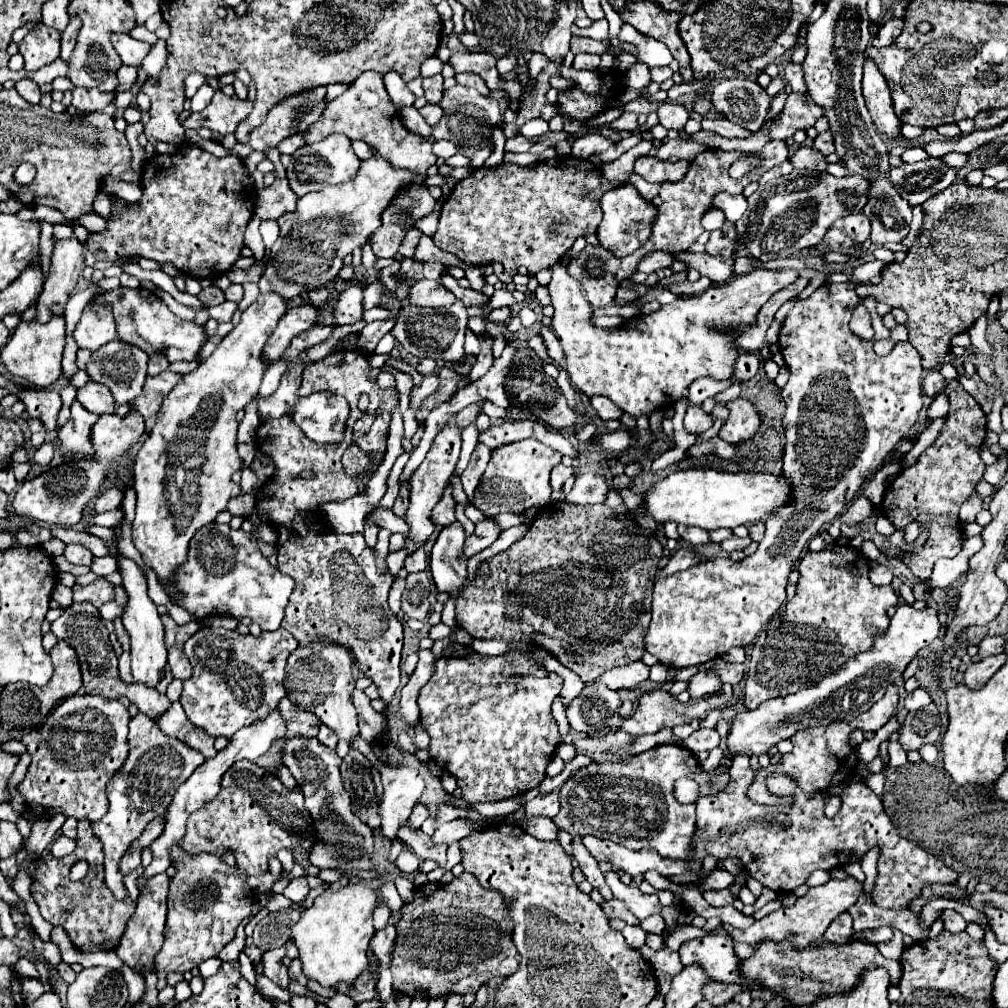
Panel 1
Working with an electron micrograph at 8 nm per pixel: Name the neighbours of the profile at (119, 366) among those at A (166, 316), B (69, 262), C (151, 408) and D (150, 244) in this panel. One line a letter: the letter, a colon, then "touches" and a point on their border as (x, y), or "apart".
A: touches (133, 345)
B: apart
C: touches (141, 389)
D: apart

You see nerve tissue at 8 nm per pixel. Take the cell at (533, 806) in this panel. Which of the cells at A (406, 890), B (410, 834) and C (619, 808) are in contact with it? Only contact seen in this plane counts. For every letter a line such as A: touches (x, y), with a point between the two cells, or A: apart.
A: apart
B: apart
C: touches (559, 803)

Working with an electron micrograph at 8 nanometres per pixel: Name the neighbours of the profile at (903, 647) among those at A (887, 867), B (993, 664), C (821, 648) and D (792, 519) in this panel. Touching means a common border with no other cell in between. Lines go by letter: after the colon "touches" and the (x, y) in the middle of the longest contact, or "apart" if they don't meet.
A: touches (736, 757)
B: apart
C: touches (824, 677)
D: apart

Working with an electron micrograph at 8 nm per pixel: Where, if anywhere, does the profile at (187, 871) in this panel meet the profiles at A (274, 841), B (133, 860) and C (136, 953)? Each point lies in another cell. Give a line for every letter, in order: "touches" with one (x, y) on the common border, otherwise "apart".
A: touches (198, 853)
B: apart
C: touches (164, 926)

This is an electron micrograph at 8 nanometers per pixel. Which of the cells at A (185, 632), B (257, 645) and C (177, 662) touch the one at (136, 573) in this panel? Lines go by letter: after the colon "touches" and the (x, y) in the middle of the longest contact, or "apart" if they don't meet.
A: touches (164, 632)
B: apart
C: touches (166, 659)

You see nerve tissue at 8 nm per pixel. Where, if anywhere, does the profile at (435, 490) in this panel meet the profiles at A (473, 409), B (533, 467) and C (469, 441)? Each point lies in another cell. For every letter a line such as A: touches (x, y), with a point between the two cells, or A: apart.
A: touches (457, 423)
B: apart
C: touches (460, 450)

